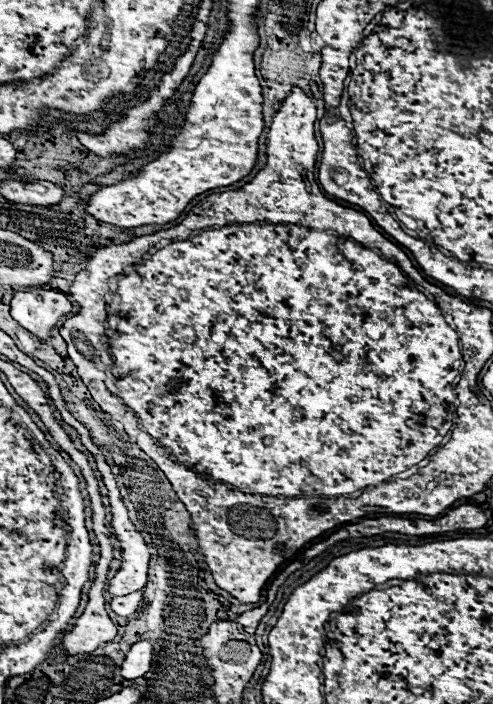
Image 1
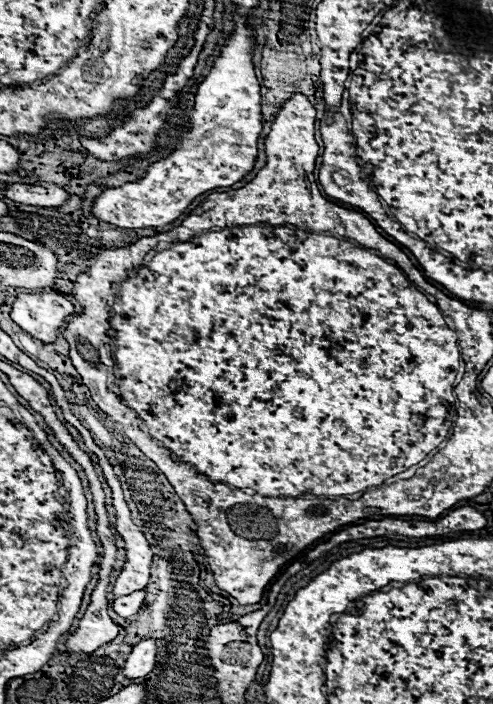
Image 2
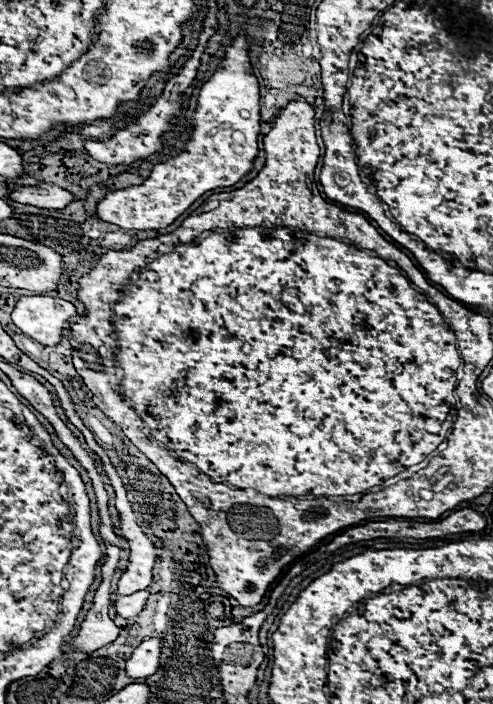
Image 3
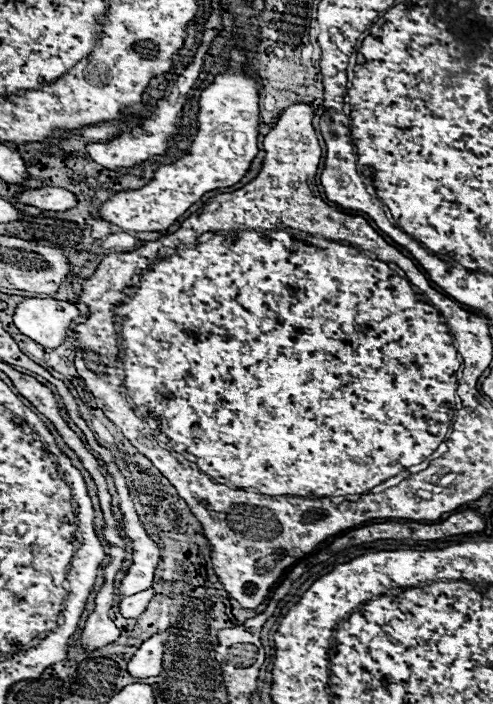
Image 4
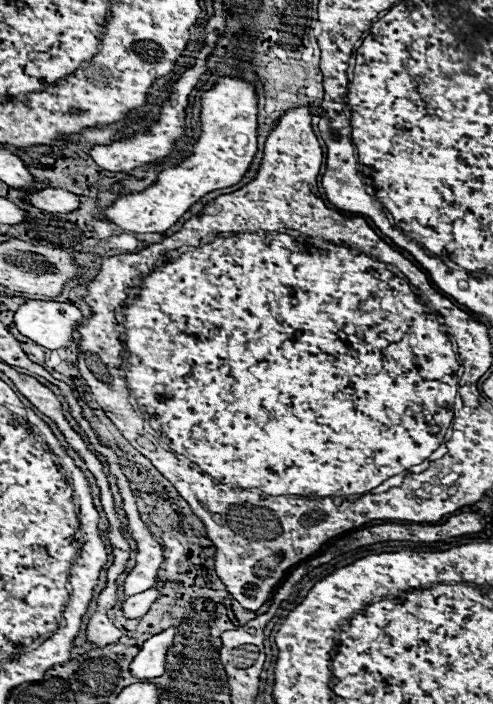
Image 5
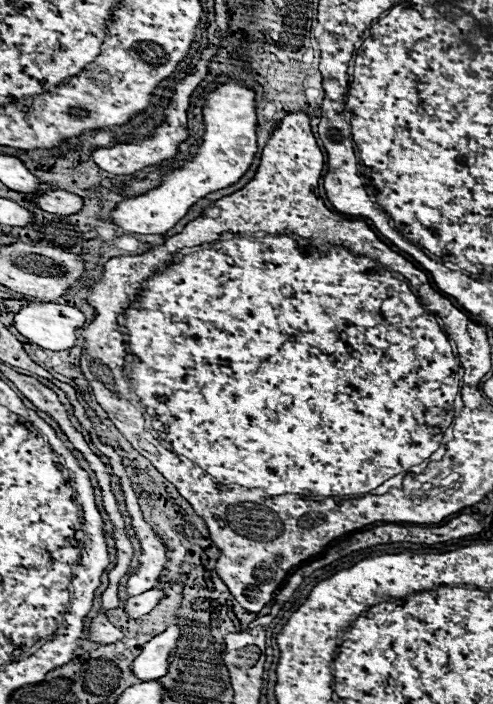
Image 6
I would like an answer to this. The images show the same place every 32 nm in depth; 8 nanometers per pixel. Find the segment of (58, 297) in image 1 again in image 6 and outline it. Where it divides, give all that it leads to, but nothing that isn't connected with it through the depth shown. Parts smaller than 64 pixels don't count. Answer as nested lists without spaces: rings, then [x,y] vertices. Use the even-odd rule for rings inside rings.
[[[28,302],[14,316],[22,336],[52,352],[76,346],[76,330],[84,322],[86,318],[78,308],[56,302]]]

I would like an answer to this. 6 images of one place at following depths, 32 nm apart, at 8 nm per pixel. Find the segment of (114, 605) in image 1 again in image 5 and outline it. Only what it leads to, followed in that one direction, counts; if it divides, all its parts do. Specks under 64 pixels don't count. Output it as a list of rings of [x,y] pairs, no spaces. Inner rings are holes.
[[[154,588],[146,590],[146,592],[140,592],[140,594],[134,594],[134,596],[128,596],[124,602],[122,602],[122,612],[126,618],[140,618],[142,614],[148,612],[150,604],[158,598],[158,592]]]

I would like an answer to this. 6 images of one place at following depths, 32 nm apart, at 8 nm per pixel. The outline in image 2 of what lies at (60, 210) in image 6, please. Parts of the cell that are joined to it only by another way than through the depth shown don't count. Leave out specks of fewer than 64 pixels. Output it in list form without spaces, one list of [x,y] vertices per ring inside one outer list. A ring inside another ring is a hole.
[[[50,182],[40,184],[4,184],[4,196],[12,202],[42,206],[42,208],[56,208],[68,200],[68,194]]]

